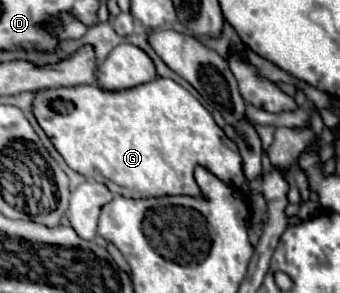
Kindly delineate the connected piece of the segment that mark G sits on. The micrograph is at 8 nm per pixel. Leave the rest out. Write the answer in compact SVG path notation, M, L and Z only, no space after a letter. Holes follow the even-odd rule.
M157 77L149 83L123 91L107 91L97 85L45 89L33 97L33 115L73 171L85 175L87 179L105 183L113 193L125 197L201 195L193 179L195 165L205 165L215 177L229 185L241 187L245 183L245 175L241 171L241 155L235 143L225 137L225 133L213 121L211 113L173 79ZM53 99L71 101L71 111L67 115L59 115L49 107Z

